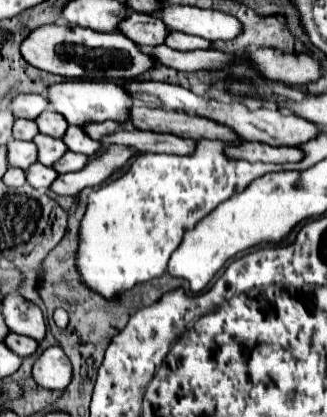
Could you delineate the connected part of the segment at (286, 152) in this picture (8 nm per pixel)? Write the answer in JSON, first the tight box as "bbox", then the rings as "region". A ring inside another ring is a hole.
{"bbox":[226,141,304,163],"region":[[[244,141],[240,145],[226,147],[228,159],[246,159],[250,163],[264,161],[264,163],[298,163],[304,155],[300,147],[272,147],[266,143],[250,143]]]}

